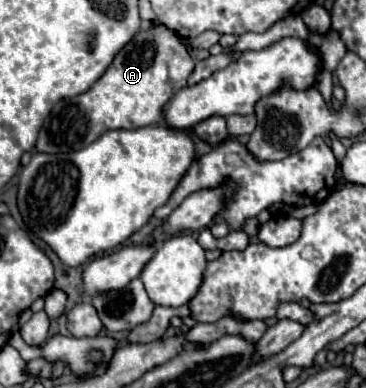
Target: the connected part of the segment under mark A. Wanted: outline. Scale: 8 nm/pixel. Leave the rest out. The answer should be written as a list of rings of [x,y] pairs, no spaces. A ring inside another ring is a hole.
[[[158,25],[150,31],[136,33],[90,91],[76,99],[62,99],[52,107],[40,129],[36,149],[48,153],[78,151],[108,129],[136,129],[164,123],[166,103],[186,85],[192,69],[194,59],[174,31]]]

